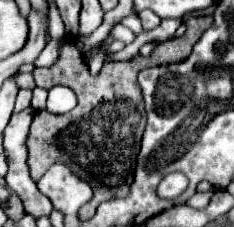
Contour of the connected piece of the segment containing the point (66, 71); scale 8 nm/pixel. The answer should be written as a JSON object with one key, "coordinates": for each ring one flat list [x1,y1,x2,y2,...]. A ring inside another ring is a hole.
{"coordinates":[[192,16,186,22,188,30,184,36,160,42,148,58,138,56,126,62,104,64,96,78,88,72,84,56,76,50,72,40,66,40,60,58,50,68,36,68,32,72,34,78,64,84,78,94,78,106,74,110,60,116,54,116,46,110,38,110,38,114,34,116,26,140,28,170,34,182,38,182,54,162,62,162,94,188,94,208,100,202,122,198,130,192,130,184,136,170,136,156,140,152,140,140,146,124,142,92,138,90,136,76,148,66,162,66,188,58,192,46,210,28,212,16]]}

